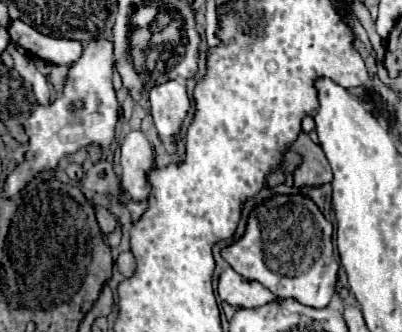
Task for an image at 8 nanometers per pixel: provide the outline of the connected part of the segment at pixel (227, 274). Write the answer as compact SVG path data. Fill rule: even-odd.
M227 268L219 276L217 284L219 298L235 308L259 308L275 300L275 296L259 282L249 284L243 276L239 276L233 268Z

